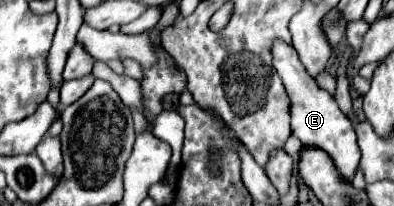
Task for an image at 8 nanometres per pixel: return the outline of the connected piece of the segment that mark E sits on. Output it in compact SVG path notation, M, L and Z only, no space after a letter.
M275 41L273 67L277 69L277 73L285 85L285 91L289 95L289 101L291 101L291 133L295 133L303 145L315 143L319 149L327 151L329 157L335 161L339 173L343 177L347 177L347 181L351 181L353 173L359 165L359 157L361 157L351 121L339 111L335 99L313 81L313 77L301 65L299 55L291 45L287 45L283 41Z

